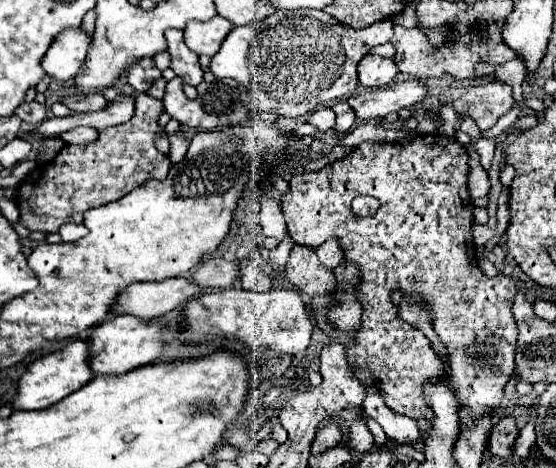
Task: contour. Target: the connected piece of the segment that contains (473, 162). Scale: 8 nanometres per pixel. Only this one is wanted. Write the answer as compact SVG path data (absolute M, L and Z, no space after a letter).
M468 152L470 154L470 174L468 174L468 192L470 192L470 198L476 200L476 198L482 198L488 194L490 190L490 180L488 180L488 174L486 170L482 168L480 164L480 158L476 152Z

